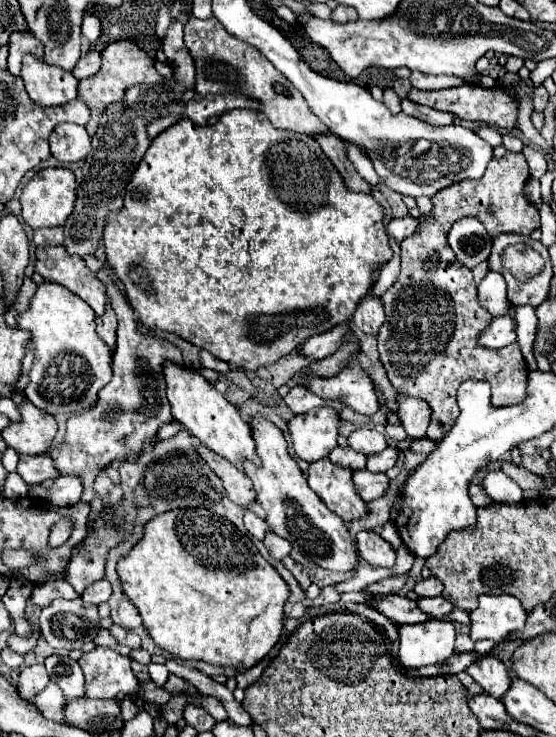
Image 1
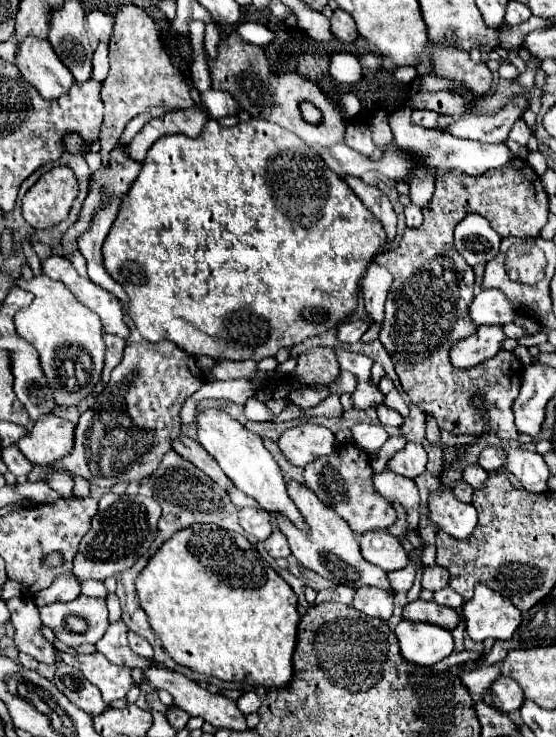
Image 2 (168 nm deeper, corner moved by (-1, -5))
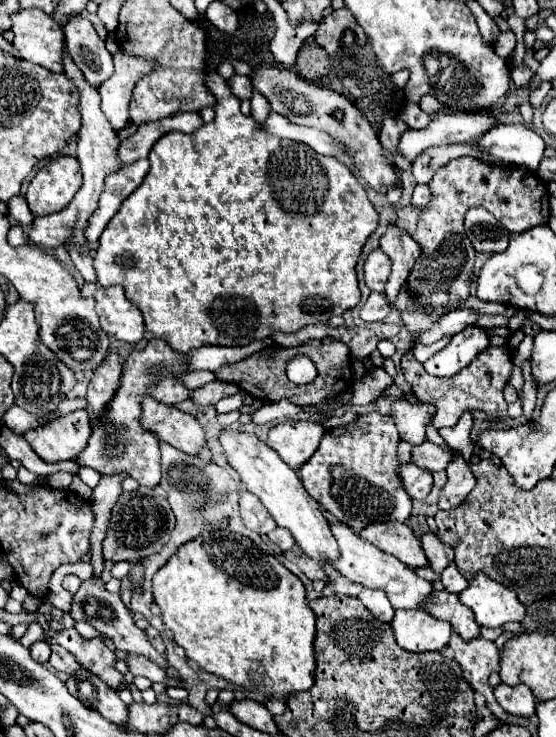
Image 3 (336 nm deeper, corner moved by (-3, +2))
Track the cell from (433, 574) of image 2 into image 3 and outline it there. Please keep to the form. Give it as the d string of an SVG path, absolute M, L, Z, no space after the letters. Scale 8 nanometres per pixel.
M427 532L421 536L421 544L423 550L429 558L429 568L435 572L443 572L449 562L453 562L453 548L443 544L441 540L437 540L437 536L433 532Z

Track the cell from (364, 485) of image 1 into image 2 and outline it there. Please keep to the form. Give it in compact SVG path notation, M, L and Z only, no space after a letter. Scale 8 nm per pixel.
M383 471L373 477L375 491L389 503L401 503L407 509L409 529L417 529L419 523L419 491L415 483L407 477L399 477L391 471Z

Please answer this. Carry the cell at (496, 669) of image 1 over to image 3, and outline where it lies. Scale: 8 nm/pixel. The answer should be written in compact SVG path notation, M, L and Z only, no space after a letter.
M499 684L495 688L495 698L501 704L501 708L513 716L521 716L521 718L529 718L535 714L535 706L537 706L537 698L533 696L533 692L525 686L507 686L507 684Z

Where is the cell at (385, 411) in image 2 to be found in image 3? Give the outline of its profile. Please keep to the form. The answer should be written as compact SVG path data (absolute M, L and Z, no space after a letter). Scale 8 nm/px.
M397 398L391 406L391 416L395 420L395 426L399 430L401 440L417 446L427 440L427 424L433 422L433 414L437 412L435 404L429 402L417 402L411 404L405 398Z

